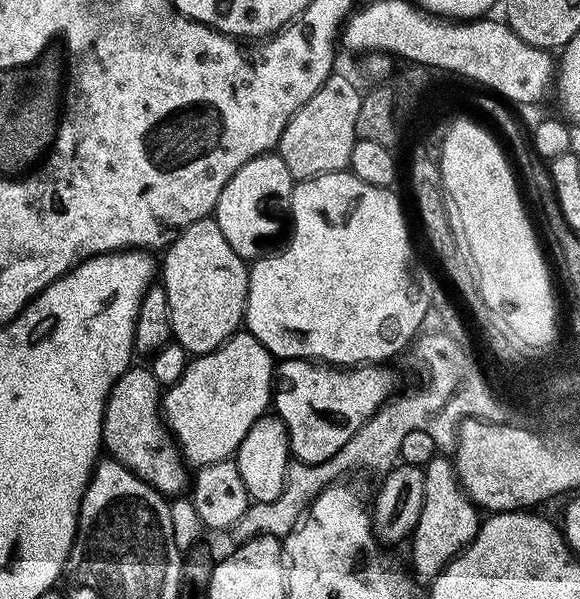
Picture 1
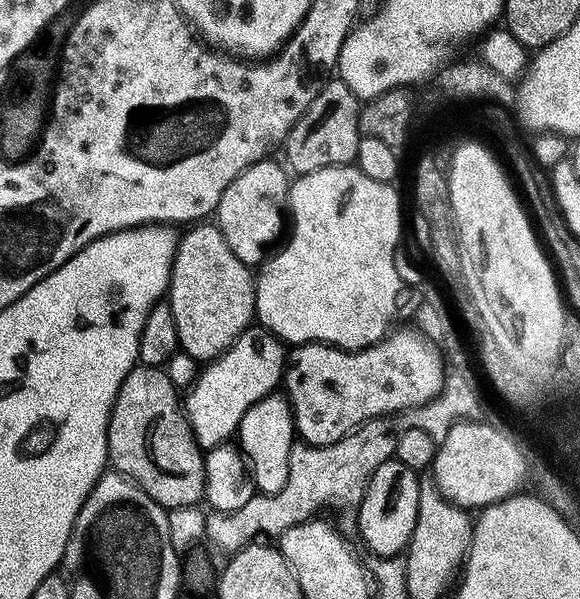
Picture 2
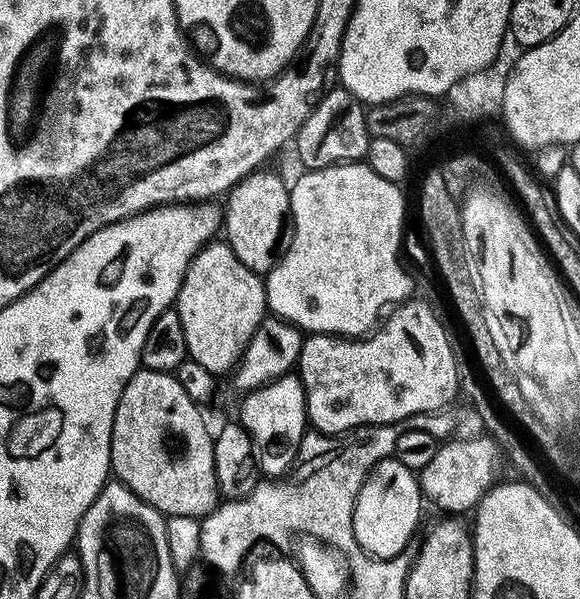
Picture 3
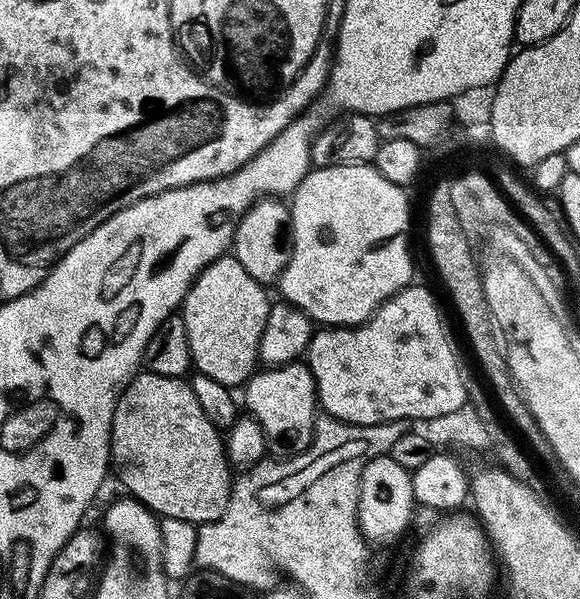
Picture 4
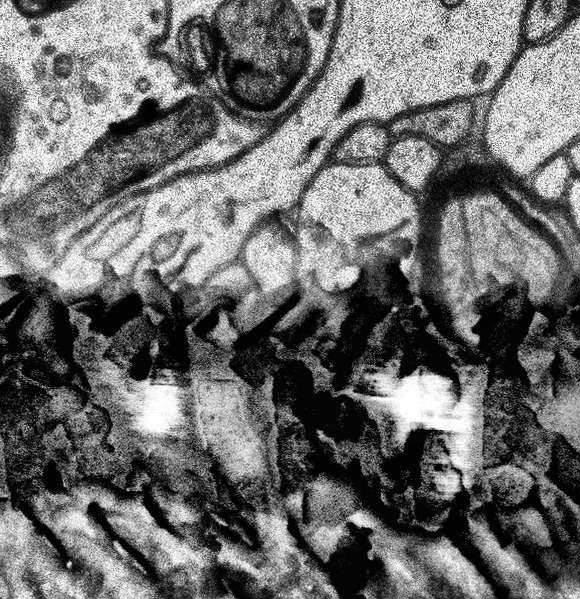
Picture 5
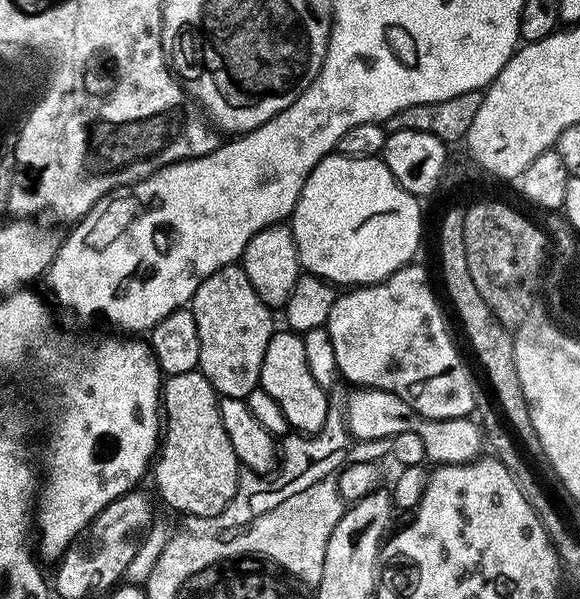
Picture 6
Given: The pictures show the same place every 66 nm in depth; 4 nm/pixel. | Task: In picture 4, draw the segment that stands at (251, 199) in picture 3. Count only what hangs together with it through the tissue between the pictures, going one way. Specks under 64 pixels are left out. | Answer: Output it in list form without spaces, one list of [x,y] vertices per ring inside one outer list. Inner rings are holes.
[[[261,198],[236,223],[231,255],[242,262],[242,270],[260,284],[275,285],[292,256],[292,209],[283,199]]]

